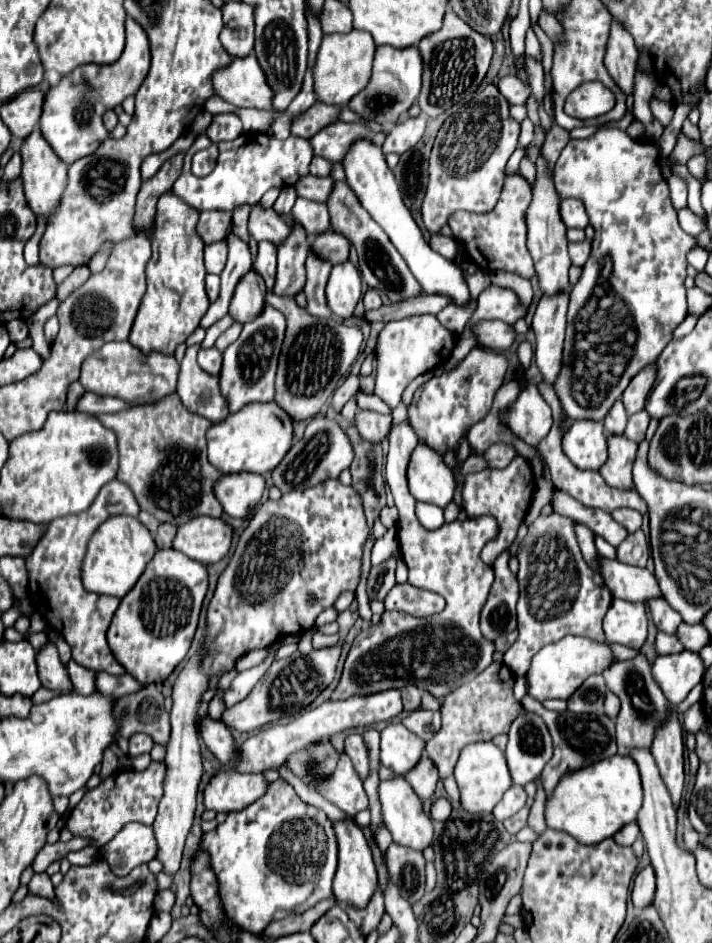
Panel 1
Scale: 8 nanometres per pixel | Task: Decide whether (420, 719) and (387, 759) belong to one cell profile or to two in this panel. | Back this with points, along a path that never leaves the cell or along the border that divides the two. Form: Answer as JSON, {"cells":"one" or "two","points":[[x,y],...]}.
{"cells":"two","points":[[399,719],[400,723],[407,727],[407,730],[419,736],[427,744]]}

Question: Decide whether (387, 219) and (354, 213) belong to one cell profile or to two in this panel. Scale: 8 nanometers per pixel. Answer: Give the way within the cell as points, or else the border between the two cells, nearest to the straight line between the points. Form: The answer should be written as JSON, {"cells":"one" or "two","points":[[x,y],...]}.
{"cells":"two","points":[[346,182],[349,188],[357,195],[361,206],[365,207],[371,218],[385,231],[397,252],[401,254],[407,266],[411,269]]}

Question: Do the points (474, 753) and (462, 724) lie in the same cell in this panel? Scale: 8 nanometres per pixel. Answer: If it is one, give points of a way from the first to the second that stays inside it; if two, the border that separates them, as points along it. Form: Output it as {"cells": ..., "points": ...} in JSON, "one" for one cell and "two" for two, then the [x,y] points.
{"cells":"two","points":[[454,775],[454,769],[457,760],[459,759],[461,750],[465,746],[482,741],[493,741]]}

